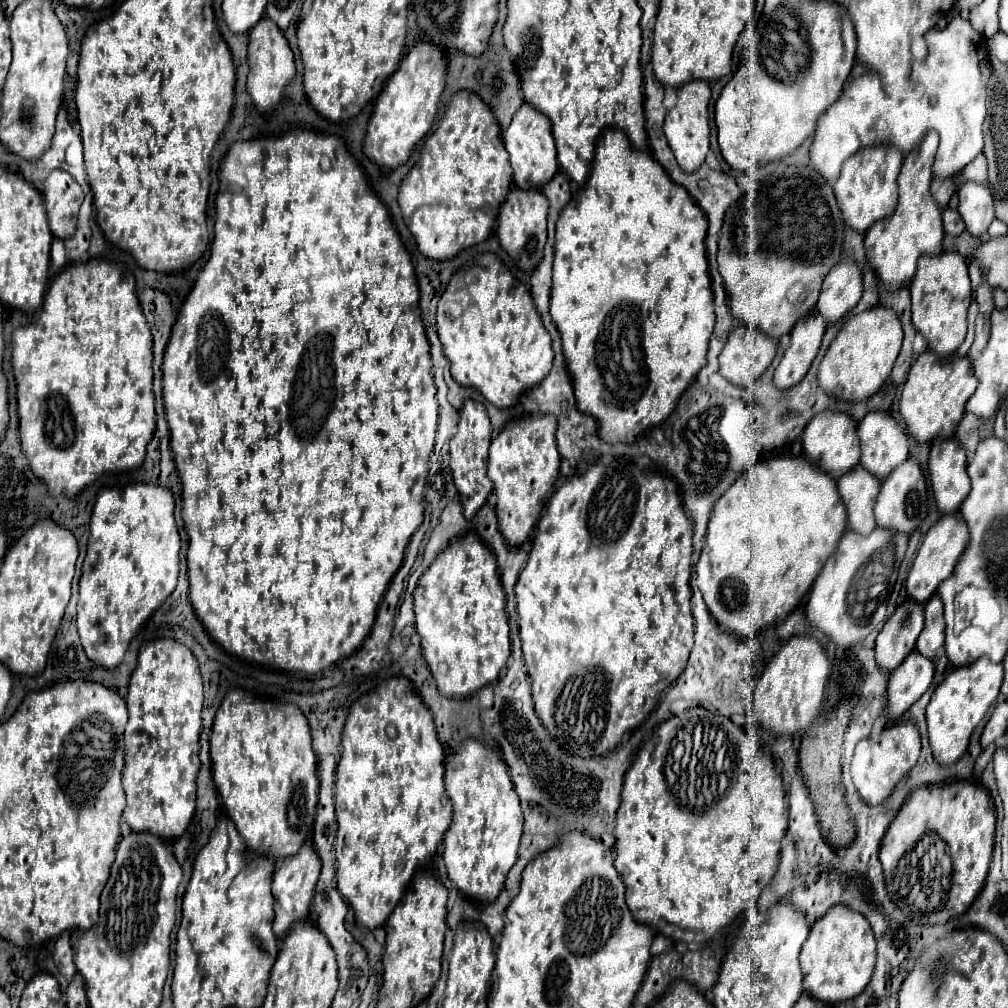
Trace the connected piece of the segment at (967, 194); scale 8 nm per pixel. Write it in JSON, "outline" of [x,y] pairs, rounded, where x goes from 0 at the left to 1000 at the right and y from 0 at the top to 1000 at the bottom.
{"outline":[[[957,181],[949,188],[951,194],[951,212],[957,220],[957,226],[965,234],[973,234],[979,230],[983,218],[987,216],[987,204],[985,194],[979,185]]]}

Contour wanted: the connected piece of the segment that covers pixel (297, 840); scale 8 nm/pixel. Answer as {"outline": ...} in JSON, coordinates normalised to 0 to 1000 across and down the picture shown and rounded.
{"outline":[[[229,683],[215,702],[209,722],[209,756],[211,772],[223,806],[233,815],[239,831],[253,847],[269,847],[271,853],[295,847],[301,833],[311,823],[314,800],[314,752],[309,744],[305,710],[293,700],[279,694],[253,692],[241,683]]]}

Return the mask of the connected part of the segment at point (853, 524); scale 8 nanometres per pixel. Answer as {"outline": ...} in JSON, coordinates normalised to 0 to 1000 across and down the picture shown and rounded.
{"outline":[[[848,462],[830,476],[832,490],[840,502],[840,522],[852,530],[862,530],[868,524],[866,500],[872,490],[872,474]]]}

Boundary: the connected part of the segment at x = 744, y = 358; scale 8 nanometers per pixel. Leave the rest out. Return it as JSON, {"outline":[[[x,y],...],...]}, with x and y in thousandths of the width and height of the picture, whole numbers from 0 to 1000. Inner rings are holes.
{"outline":[[[735,319],[725,327],[725,331],[721,333],[721,339],[713,351],[713,371],[729,383],[743,385],[763,365],[769,351],[771,351],[771,337],[761,335],[757,329],[747,327],[745,323],[737,323],[737,319]]]}

